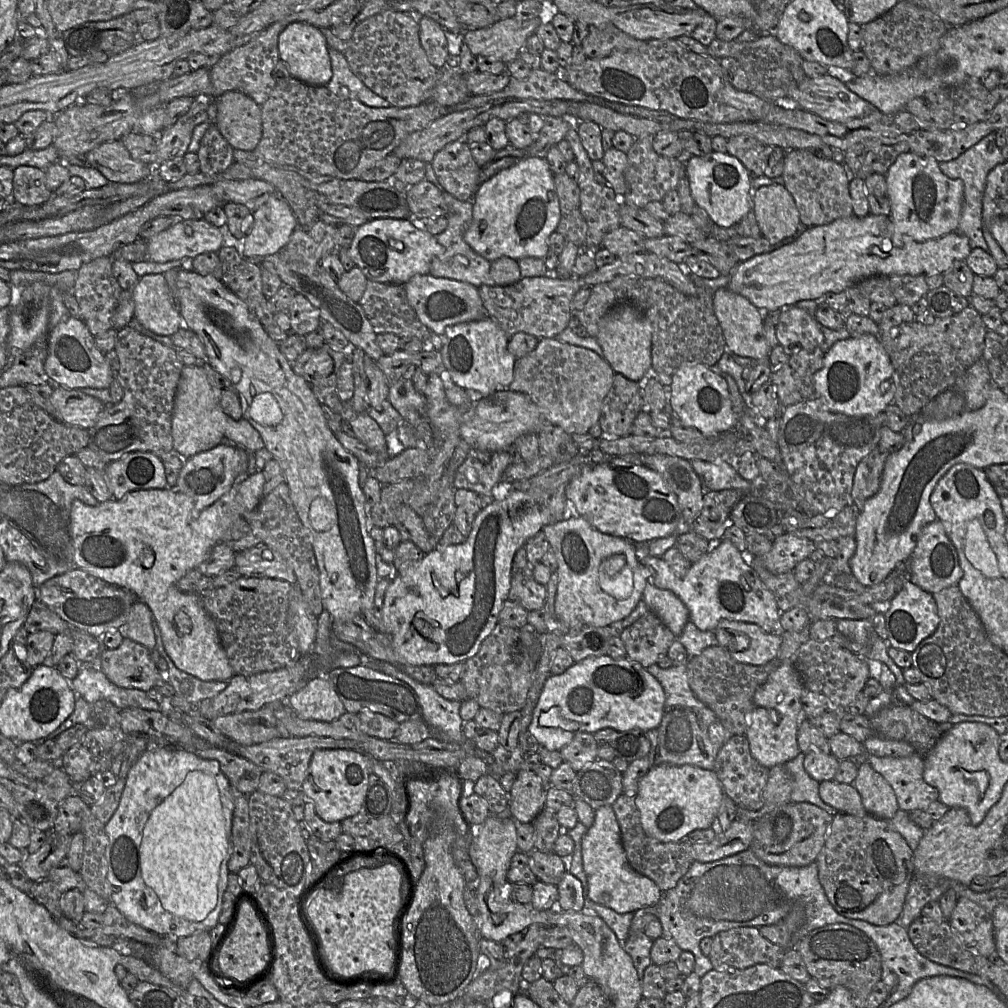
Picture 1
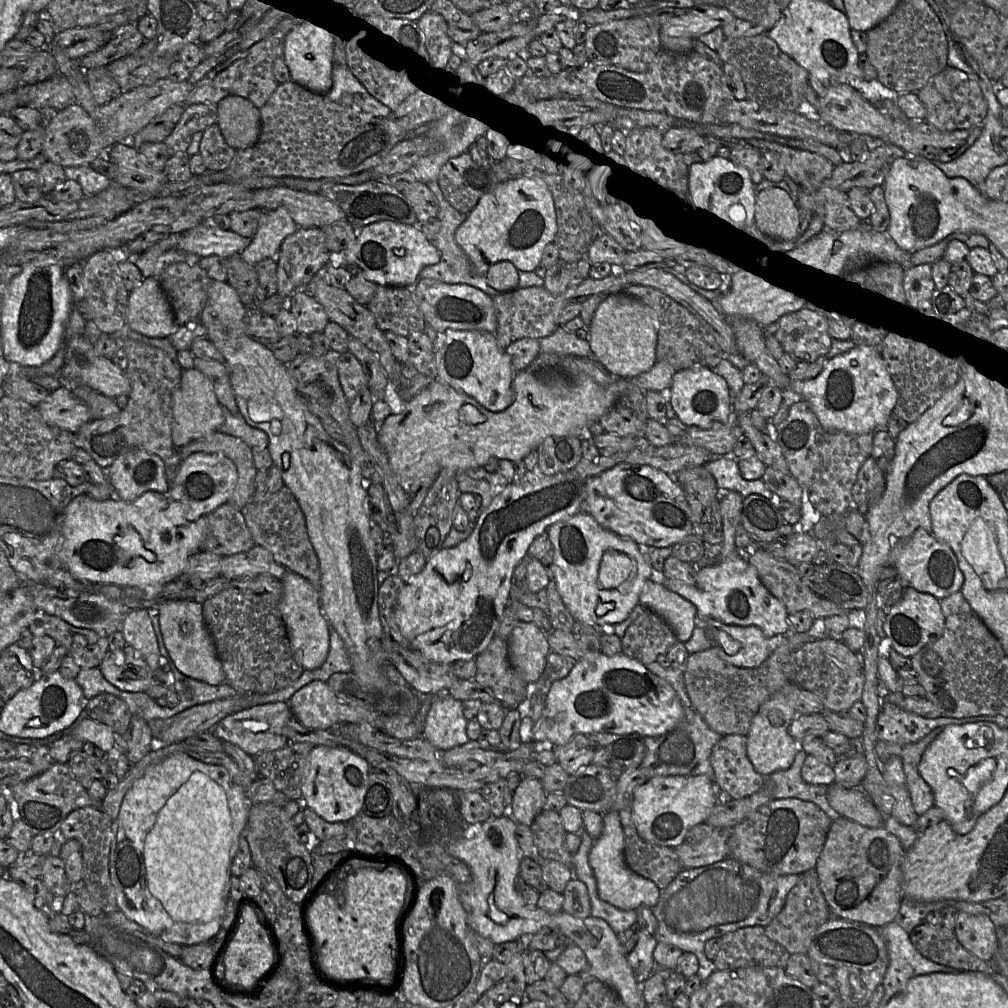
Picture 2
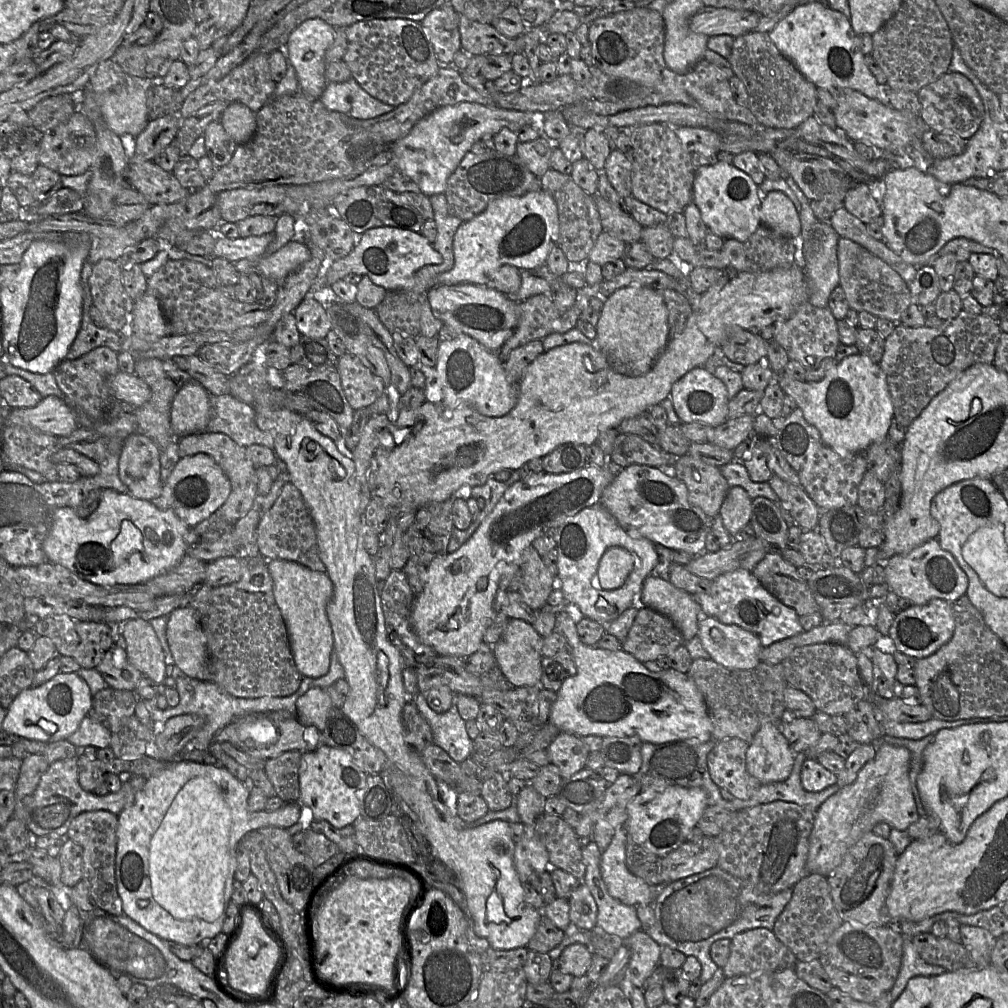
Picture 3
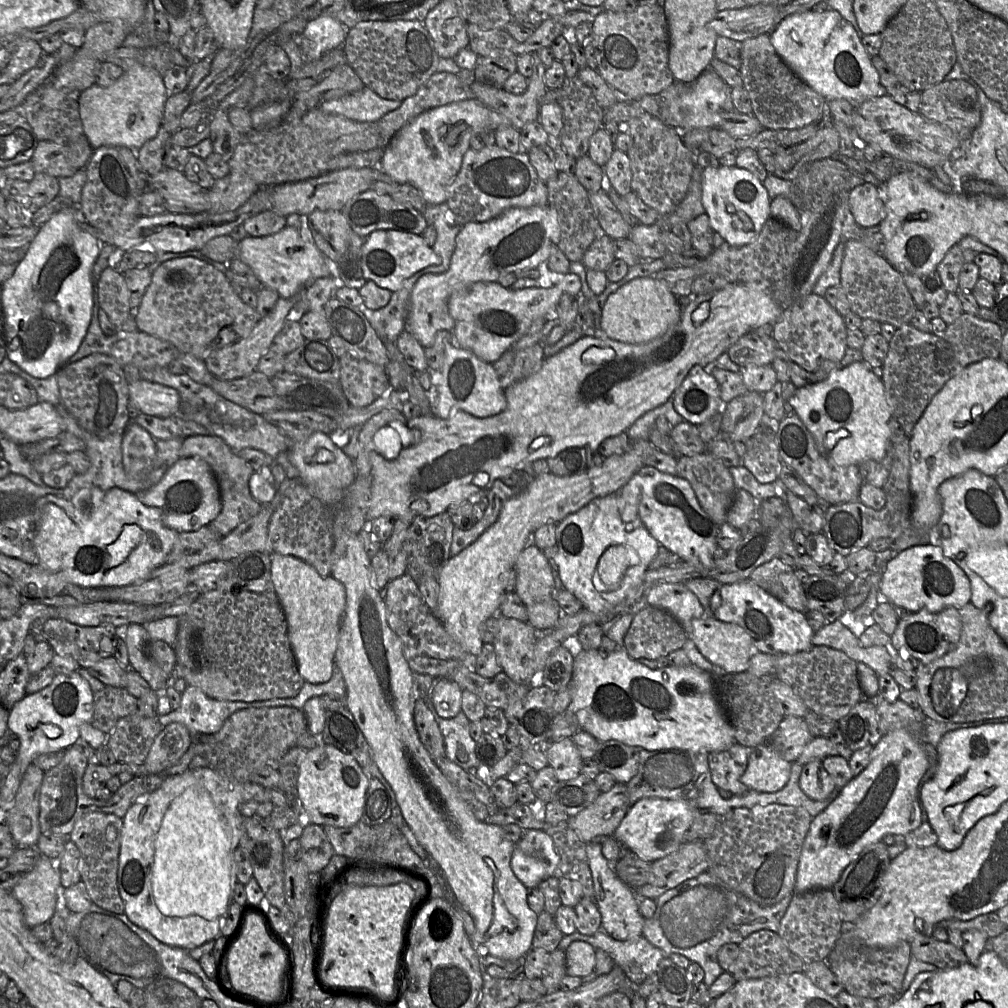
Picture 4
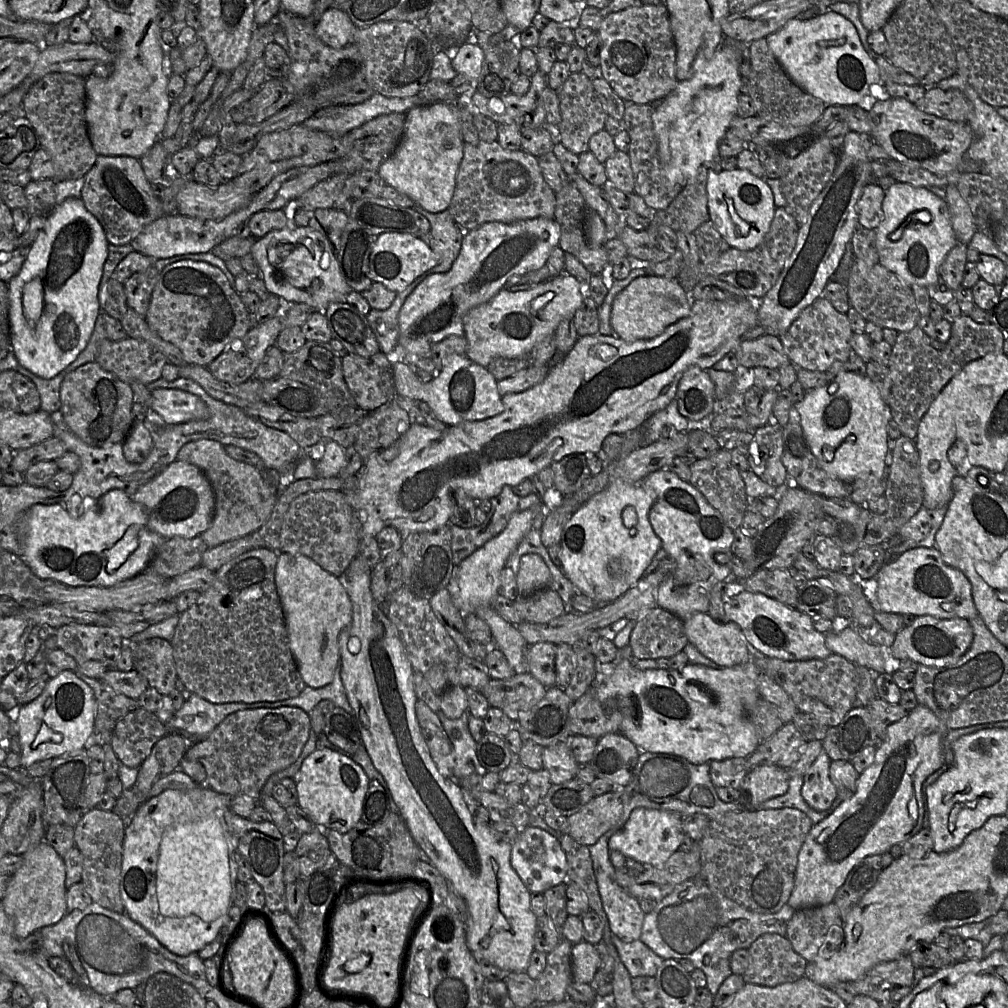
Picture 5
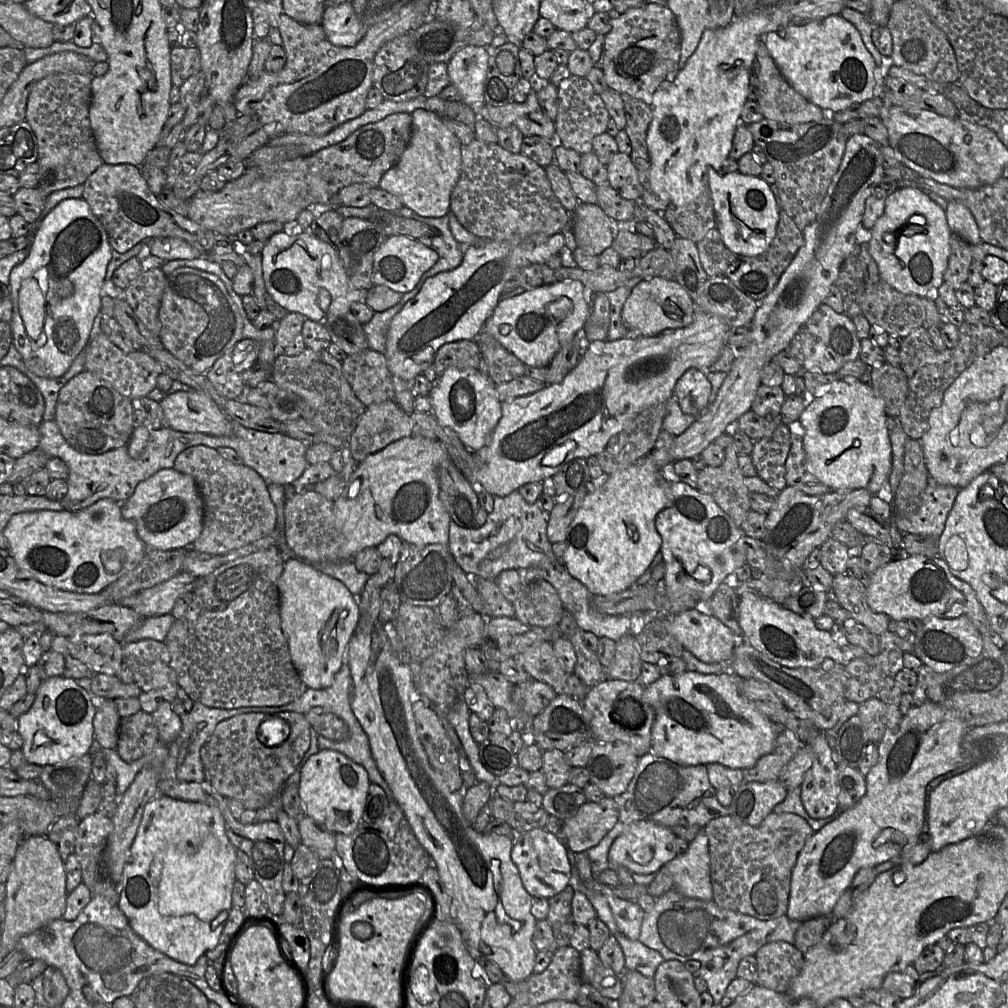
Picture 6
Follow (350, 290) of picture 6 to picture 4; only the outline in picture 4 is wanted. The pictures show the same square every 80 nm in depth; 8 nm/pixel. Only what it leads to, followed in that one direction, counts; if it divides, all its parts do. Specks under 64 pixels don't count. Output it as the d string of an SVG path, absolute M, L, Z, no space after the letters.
M288 226L272 235L240 240L236 258L254 271L262 286L275 290L283 298L294 298L319 278L336 277L337 263L324 255L314 240L304 239L298 229Z

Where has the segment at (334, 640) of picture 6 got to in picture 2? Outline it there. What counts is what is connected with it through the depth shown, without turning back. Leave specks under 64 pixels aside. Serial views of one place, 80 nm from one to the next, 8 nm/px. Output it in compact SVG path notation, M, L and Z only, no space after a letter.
M289 570L280 581L283 586L280 610L293 657L303 670L315 670L324 664L329 651L330 625L321 607L320 592L308 580Z

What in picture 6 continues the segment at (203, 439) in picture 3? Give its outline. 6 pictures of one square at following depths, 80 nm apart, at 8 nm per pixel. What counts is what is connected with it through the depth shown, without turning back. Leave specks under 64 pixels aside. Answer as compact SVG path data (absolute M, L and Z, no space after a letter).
M196 445L181 452L174 463L175 470L190 475L196 482L204 501L204 522L200 536L187 548L211 555L222 555L272 535L276 529L276 510L270 498L268 485L253 468L234 464L224 459L216 449Z

